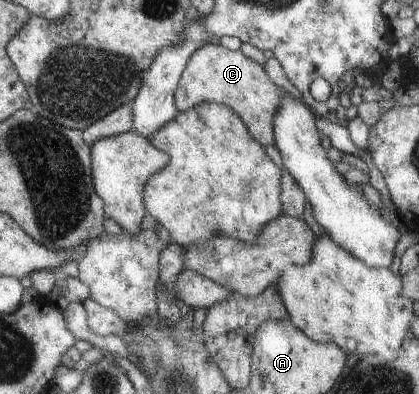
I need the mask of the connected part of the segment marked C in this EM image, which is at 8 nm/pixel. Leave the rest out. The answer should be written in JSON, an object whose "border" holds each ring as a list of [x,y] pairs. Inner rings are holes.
{"border":[[[204,43],[187,60],[174,92],[175,107],[180,110],[198,103],[228,105],[241,117],[248,132],[261,145],[273,145],[272,119],[279,108],[276,87],[260,64],[246,58],[240,49],[231,51],[219,44]]]}

